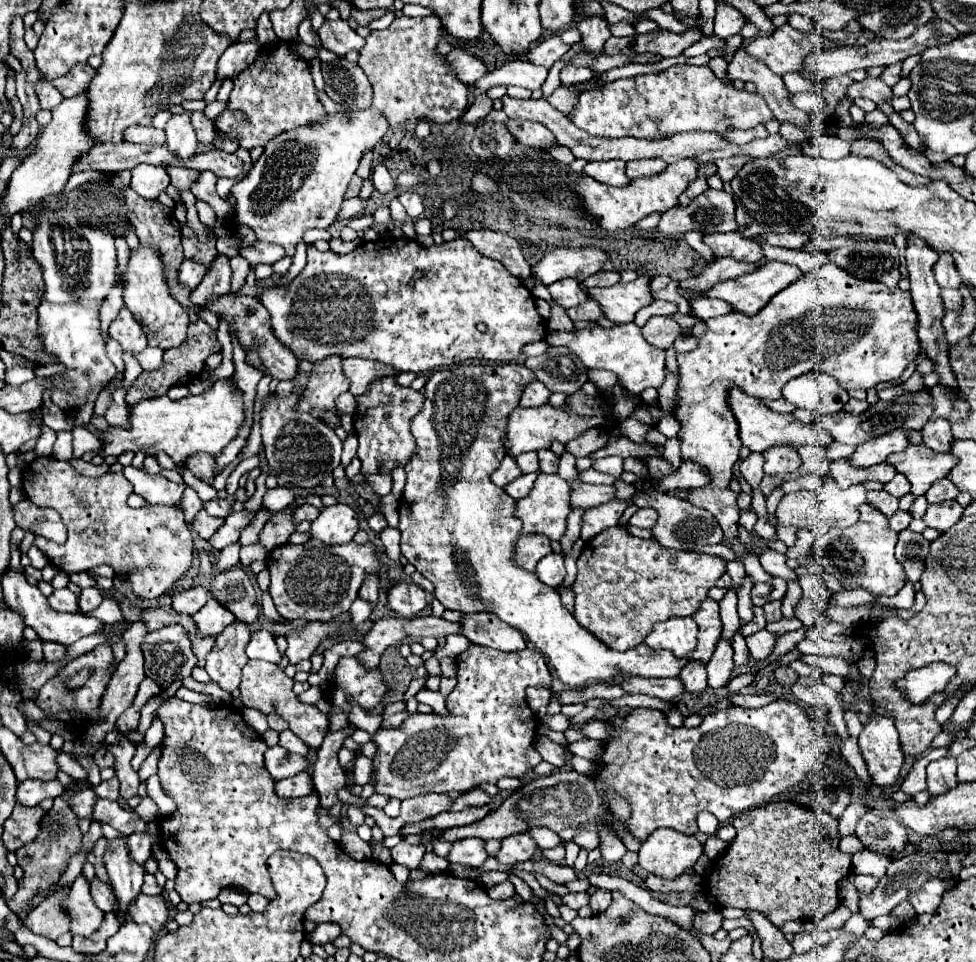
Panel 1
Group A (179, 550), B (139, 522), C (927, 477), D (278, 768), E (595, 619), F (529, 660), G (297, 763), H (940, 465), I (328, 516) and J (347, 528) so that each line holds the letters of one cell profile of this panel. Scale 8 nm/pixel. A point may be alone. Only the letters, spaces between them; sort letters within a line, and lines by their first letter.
A B
C H
D G
E
F
I J

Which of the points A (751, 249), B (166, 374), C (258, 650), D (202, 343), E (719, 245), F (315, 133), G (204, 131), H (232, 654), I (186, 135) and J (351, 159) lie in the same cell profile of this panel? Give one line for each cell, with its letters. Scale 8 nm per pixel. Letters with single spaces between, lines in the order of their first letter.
A E
B D
C
F J
G
H
I

